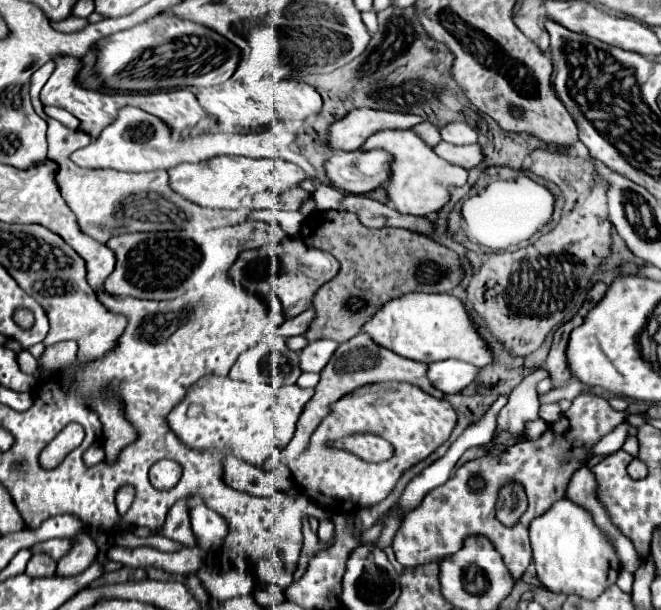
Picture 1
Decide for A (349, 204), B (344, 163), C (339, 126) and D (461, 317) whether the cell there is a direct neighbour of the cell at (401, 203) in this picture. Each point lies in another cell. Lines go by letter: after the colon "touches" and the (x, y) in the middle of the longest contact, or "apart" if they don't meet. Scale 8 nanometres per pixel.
A: touches (404, 213)
B: touches (387, 153)
C: touches (380, 131)
D: apart

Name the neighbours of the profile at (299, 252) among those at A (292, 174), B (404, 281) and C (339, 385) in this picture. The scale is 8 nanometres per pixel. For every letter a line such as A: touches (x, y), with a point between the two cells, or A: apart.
A: apart
B: touches (331, 255)
C: apart

